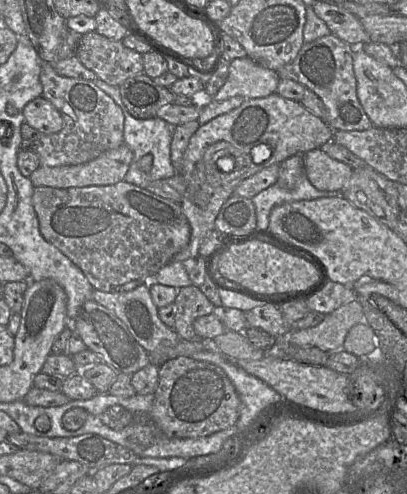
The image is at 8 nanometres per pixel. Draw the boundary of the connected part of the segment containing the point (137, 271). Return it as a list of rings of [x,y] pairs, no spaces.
[[[125,180],[106,186],[72,188],[38,186],[34,188],[32,204],[42,236],[83,271],[94,289],[103,292],[127,292],[154,281],[157,272],[190,241],[190,224],[180,203]]]

